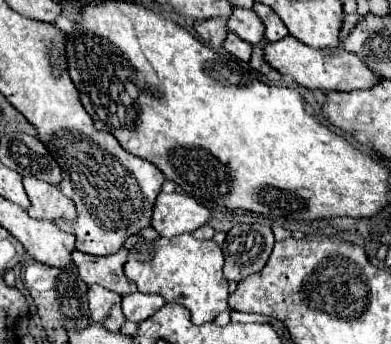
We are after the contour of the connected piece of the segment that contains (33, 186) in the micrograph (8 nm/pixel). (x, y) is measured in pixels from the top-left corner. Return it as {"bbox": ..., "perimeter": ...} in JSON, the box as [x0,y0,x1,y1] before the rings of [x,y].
{"bbox":[24,177,76,221],"perimeter":[[[24,177],[24,189],[32,203],[28,209],[30,217],[48,219],[48,221],[54,221],[58,217],[62,219],[76,217],[74,203],[66,195],[62,195],[62,191],[56,185],[38,181],[36,177]]]}

